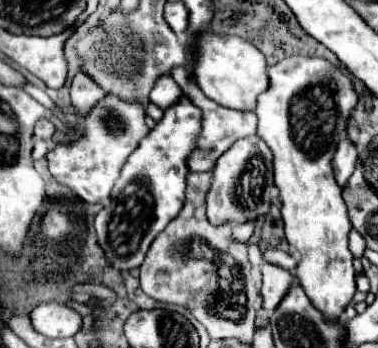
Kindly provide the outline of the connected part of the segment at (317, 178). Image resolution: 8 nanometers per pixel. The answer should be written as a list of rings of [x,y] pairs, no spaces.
[[[290,56],[268,68],[268,90],[258,96],[256,104],[258,136],[264,138],[264,142],[274,152],[274,182],[282,198],[286,240],[300,252],[296,278],[300,280],[300,286],[304,288],[314,308],[324,316],[324,322],[336,322],[356,292],[352,252],[348,250],[348,232],[352,224],[342,200],[342,190],[334,180],[330,164],[338,142],[342,140],[342,136],[346,136],[346,122],[356,102],[358,94],[354,92],[352,82],[344,74],[344,70],[336,68],[324,58]]]

